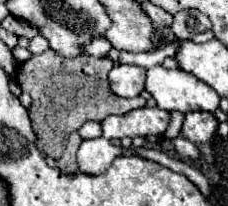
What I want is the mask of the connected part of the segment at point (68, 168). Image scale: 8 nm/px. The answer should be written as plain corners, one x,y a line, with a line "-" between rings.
76,133
76,145
67,145
62,157
60,157
58,161
50,161
50,165
58,167
60,171
72,173
72,171
76,169
76,153
80,143
82,143
82,139
80,139
80,135

